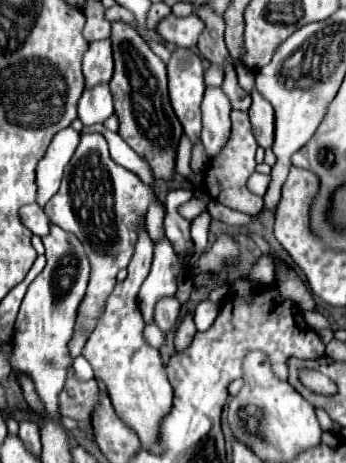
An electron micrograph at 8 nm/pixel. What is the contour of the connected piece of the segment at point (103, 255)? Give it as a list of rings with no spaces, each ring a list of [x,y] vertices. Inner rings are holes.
[[[103,134],[81,136],[81,142],[65,168],[59,192],[47,202],[43,210],[53,224],[73,232],[85,246],[87,258],[91,262],[91,280],[81,302],[79,322],[89,332],[95,328],[103,304],[111,294],[111,288],[115,286],[117,272],[121,268],[127,268],[131,260],[137,240],[137,224],[145,220],[151,200],[153,190],[145,186],[139,176],[111,160]]]

